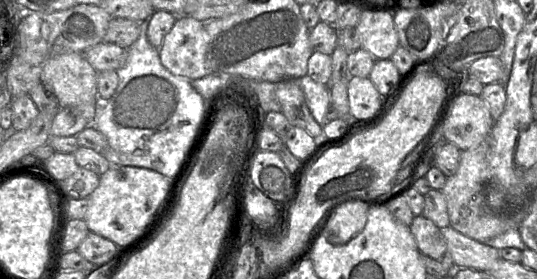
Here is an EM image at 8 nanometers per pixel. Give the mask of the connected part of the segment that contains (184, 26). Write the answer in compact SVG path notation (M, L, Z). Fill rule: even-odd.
M177 16L158 49L160 61L168 71L191 81L209 74L206 51L204 24L189 16Z

